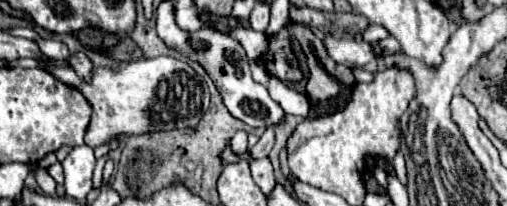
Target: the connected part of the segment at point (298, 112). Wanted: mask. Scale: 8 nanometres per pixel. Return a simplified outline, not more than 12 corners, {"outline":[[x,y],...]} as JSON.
{"outline":[[269,78],[267,90],[285,114],[307,118],[309,100]]}

